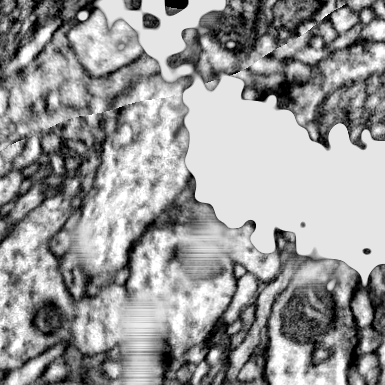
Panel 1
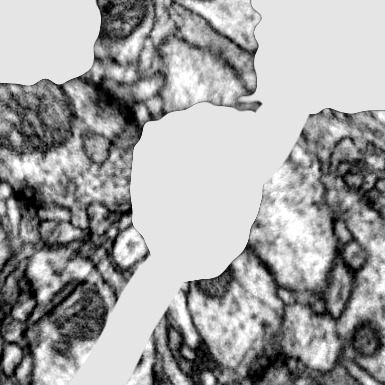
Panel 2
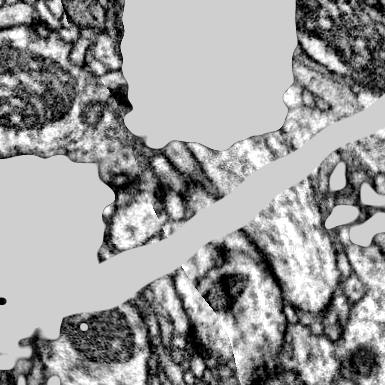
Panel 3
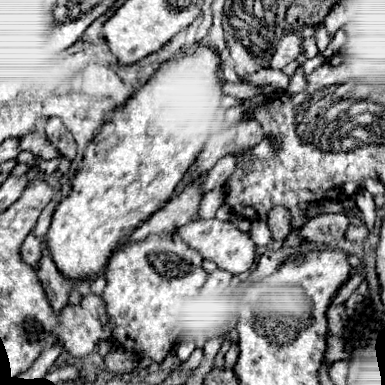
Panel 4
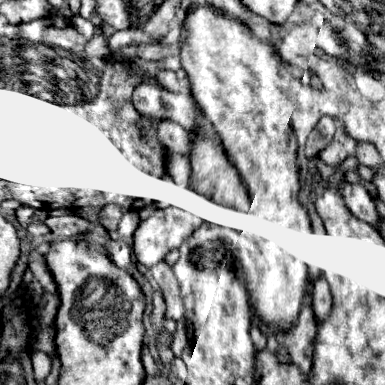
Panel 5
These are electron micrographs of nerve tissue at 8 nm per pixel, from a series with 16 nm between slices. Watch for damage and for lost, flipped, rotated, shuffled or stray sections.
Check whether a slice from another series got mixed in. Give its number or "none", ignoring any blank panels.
none

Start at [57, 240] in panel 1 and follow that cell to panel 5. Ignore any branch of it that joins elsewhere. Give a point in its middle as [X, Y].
[319, 297]

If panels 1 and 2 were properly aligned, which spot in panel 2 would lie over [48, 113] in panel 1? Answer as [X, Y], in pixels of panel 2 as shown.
[336, 121]

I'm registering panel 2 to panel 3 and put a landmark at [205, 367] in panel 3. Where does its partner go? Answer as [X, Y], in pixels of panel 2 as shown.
[217, 383]

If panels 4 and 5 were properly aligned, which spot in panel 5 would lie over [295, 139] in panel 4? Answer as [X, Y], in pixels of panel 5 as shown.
[99, 99]

